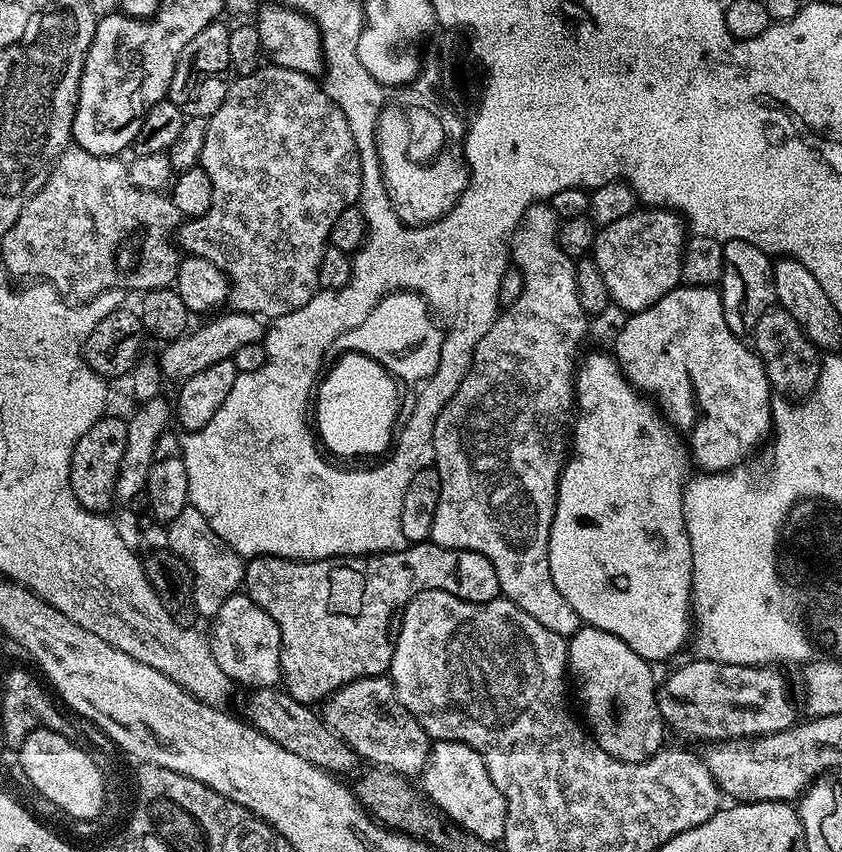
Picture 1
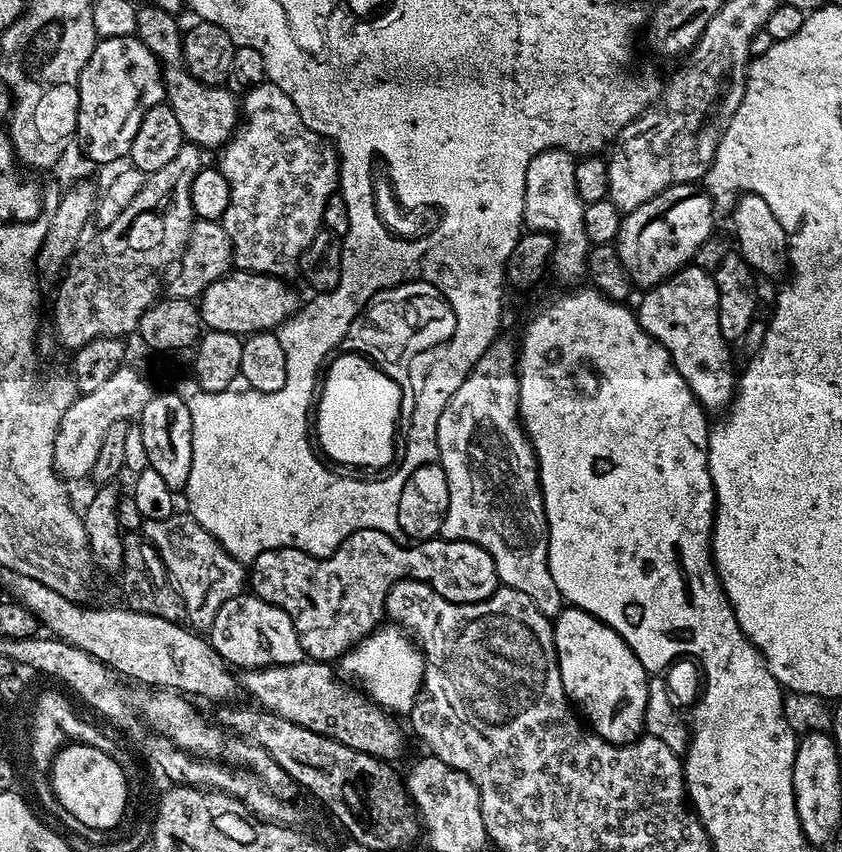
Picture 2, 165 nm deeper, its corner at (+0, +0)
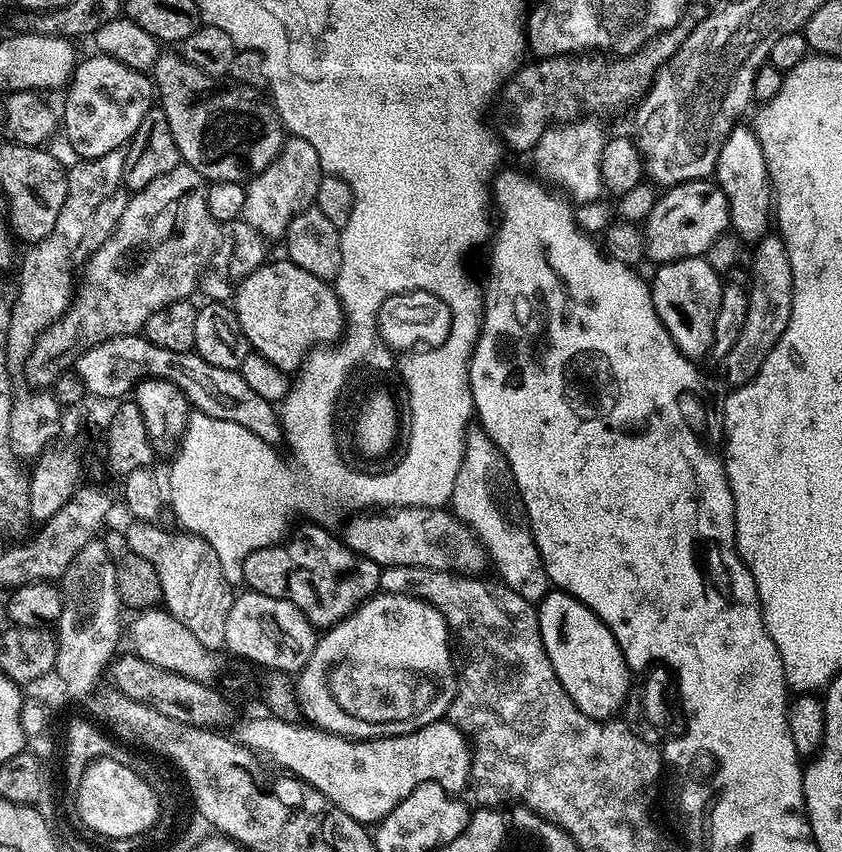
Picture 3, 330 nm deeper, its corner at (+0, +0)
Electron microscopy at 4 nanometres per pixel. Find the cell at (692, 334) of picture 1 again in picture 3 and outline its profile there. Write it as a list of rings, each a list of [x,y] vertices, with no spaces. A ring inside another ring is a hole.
[[[698,256],[661,264],[655,271],[656,277],[651,277],[650,287],[658,318],[666,326],[680,353],[693,362],[699,361],[699,356],[712,352],[714,322],[718,318],[724,289],[721,273],[715,272],[707,259]]]

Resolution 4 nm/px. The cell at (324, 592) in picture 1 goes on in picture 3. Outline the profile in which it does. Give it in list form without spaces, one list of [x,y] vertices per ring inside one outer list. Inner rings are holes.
[[[300,528],[290,538],[270,548],[254,550],[244,559],[243,583],[253,592],[289,600],[317,630],[327,630],[352,615],[365,600],[380,588],[381,569],[365,556],[351,552],[343,539],[331,536],[324,528]]]

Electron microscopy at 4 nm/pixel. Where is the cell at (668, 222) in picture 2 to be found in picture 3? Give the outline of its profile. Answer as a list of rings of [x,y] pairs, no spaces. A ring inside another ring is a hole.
[[[705,178],[703,180],[691,180],[685,184],[673,184],[667,189],[668,192],[657,199],[656,204],[650,210],[647,220],[644,221],[642,225],[642,231],[644,233],[644,254],[645,257],[650,261],[653,260],[653,265],[659,266],[661,264],[670,264],[673,260],[685,260],[688,256],[698,256],[703,257],[708,251],[708,247],[712,245],[713,242],[717,240],[719,236],[725,235],[729,231],[730,225],[728,223],[728,203],[726,198],[722,194],[719,184],[713,182],[711,179]]]

